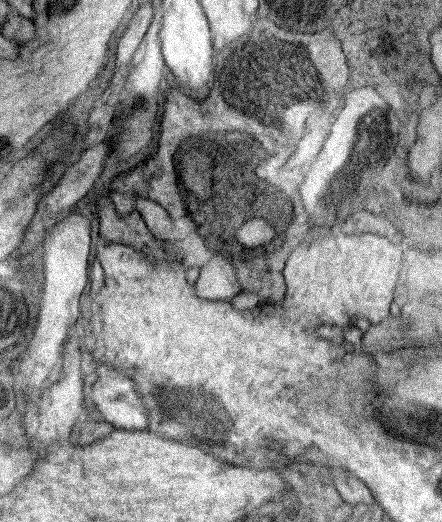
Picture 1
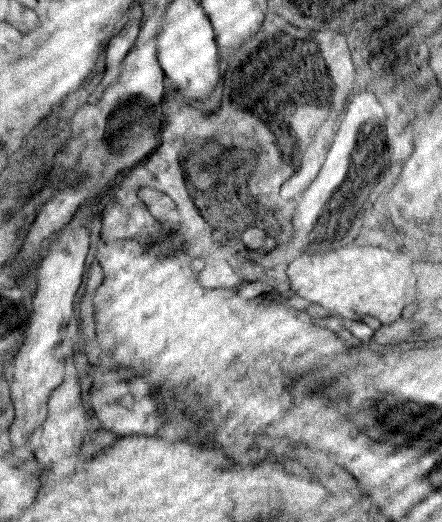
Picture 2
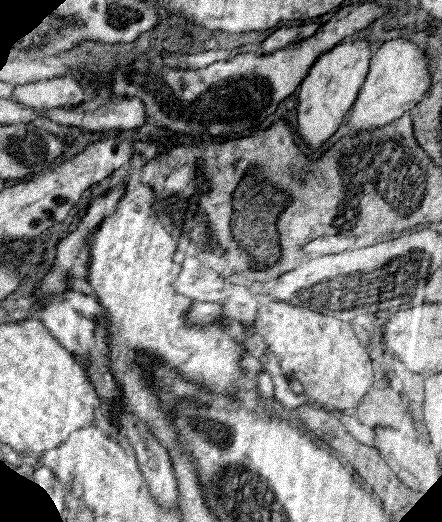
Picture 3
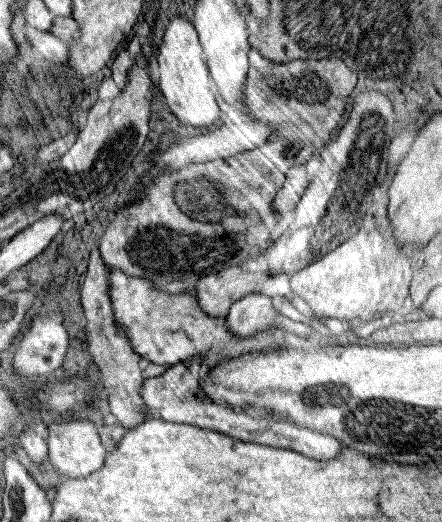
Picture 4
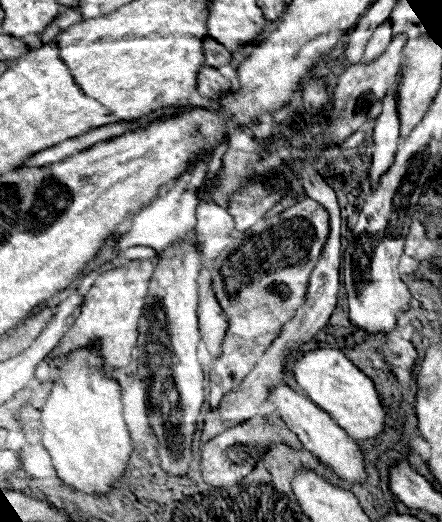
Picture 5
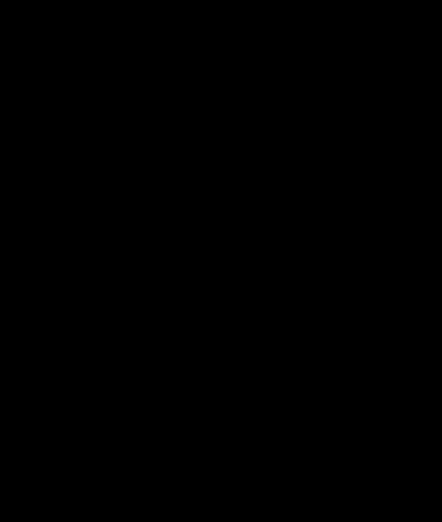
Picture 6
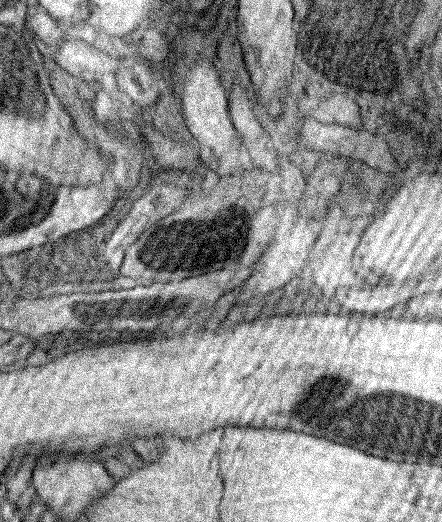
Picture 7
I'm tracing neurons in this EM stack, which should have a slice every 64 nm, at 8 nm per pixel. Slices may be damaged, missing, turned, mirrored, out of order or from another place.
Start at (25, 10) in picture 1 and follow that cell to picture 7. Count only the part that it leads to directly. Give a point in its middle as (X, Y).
(70, 7)

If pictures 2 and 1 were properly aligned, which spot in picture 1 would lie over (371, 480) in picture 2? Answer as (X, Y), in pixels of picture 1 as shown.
(383, 488)

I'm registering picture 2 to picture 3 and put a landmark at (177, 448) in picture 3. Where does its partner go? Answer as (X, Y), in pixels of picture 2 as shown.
(312, 422)

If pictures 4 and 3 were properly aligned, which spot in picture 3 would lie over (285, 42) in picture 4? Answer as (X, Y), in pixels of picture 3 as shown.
(427, 143)

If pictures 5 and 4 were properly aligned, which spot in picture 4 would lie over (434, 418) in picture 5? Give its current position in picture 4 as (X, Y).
(132, 5)

